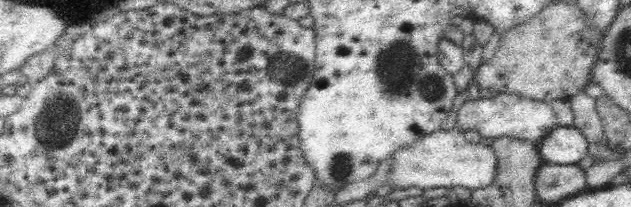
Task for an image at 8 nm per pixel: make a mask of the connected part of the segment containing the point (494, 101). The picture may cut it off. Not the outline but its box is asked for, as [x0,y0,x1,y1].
[456,92,558,143]

